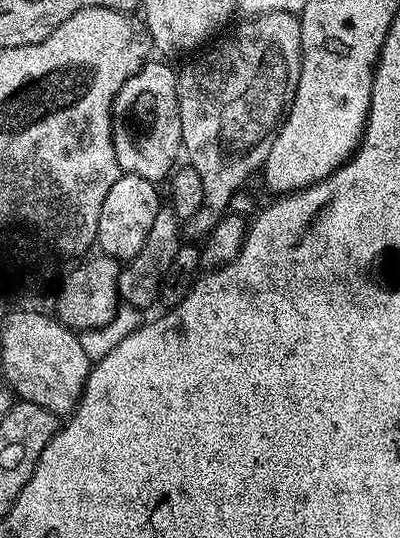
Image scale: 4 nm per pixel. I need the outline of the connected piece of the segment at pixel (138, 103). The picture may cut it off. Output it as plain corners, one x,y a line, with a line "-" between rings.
153,59
118,90
112,103
112,141
121,173
167,181
182,156
182,118
178,114
178,72

